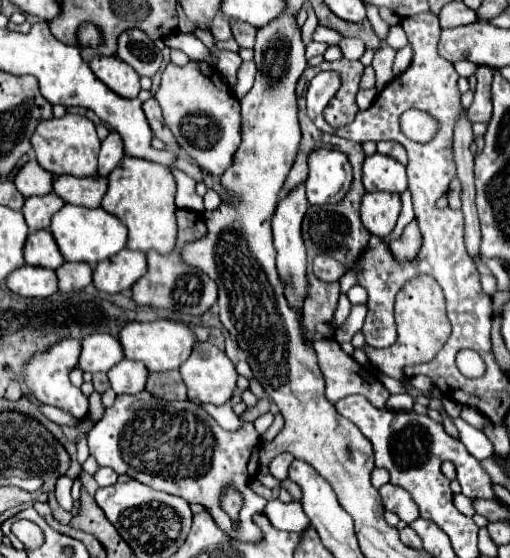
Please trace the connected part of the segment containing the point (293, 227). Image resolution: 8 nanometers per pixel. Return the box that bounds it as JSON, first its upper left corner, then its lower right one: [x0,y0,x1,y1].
[273,185,309,307]

